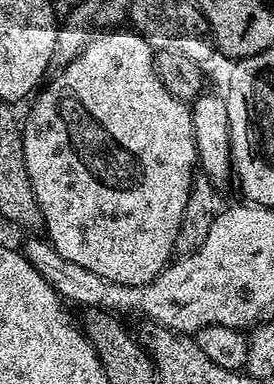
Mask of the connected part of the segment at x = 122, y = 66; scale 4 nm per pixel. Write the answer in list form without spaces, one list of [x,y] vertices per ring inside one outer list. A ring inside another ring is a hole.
[[[112,29],[95,36],[89,41],[89,45],[85,45],[85,49],[81,49],[81,53],[73,62],[65,65],[63,71],[52,74],[34,96],[35,104],[32,105],[27,119],[25,115],[21,126],[29,181],[37,197],[42,226],[47,226],[46,238],[57,249],[57,253],[61,253],[61,257],[69,261],[74,261],[76,265],[82,265],[84,269],[97,273],[97,277],[105,277],[121,285],[145,285],[158,277],[164,267],[172,262],[177,229],[181,229],[181,213],[185,213],[185,201],[189,201],[189,189],[197,171],[197,160],[190,106],[184,100],[173,97],[169,89],[165,89],[155,68],[156,52],[150,44],[138,32],[132,29],[123,30]]]

